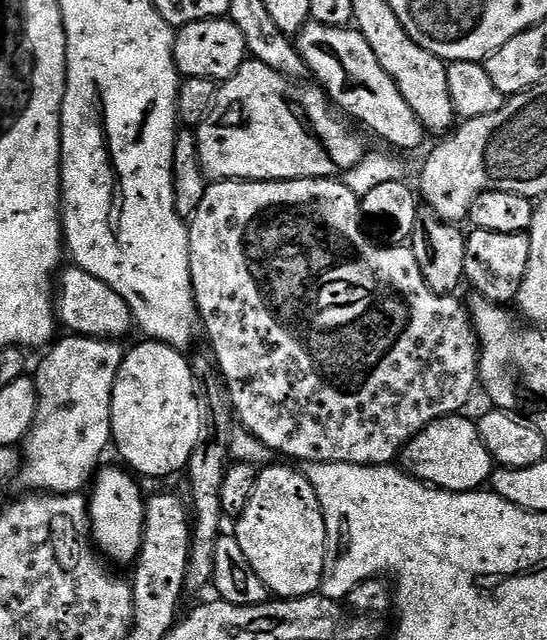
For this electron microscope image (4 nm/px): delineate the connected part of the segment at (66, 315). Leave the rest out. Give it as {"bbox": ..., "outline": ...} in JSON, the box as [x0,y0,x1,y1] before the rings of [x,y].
{"bbox":[54,267,134,339],"outline":[[[75,267],[65,268],[58,277],[58,292],[54,297],[56,315],[61,326],[64,325],[69,334],[81,337],[102,337],[105,339],[124,339],[131,329],[134,329],[132,312],[118,295],[102,279],[94,279],[86,271]]]}

